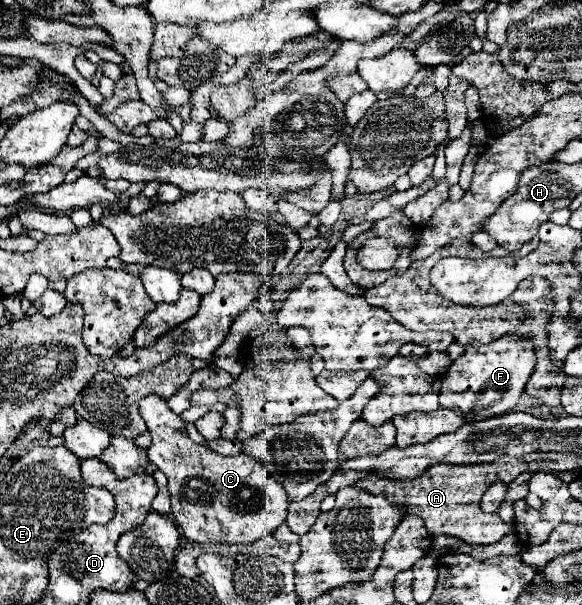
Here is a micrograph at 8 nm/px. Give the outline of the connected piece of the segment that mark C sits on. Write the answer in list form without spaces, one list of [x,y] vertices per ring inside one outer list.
[[[155,394],[145,396],[139,402],[139,410],[153,438],[147,450],[149,462],[167,476],[171,514],[177,528],[191,544],[247,544],[275,532],[275,528],[285,522],[289,506],[285,490],[259,462],[247,454],[221,456],[195,444],[189,438],[181,416],[173,414],[167,402]]]

